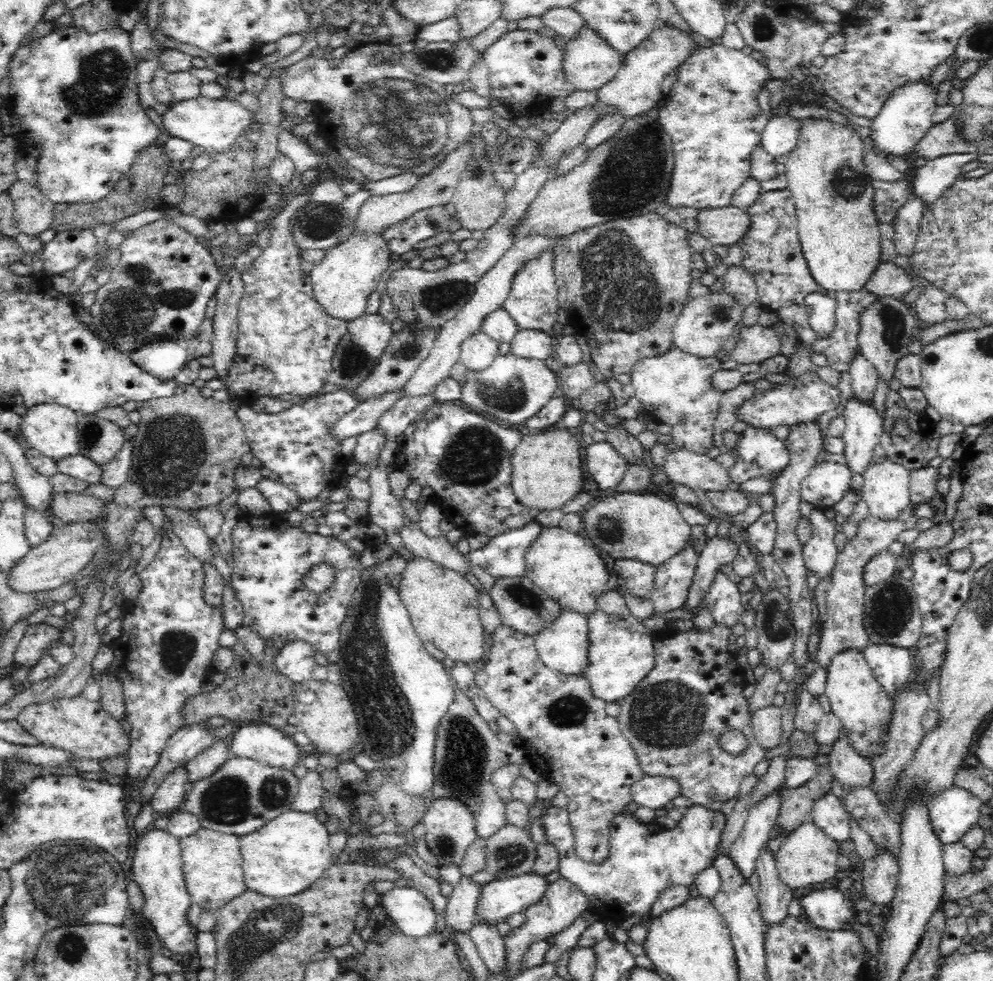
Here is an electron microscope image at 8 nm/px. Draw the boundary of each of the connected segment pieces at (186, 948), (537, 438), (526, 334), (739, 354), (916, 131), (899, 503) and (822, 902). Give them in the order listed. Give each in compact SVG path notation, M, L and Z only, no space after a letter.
M155 828L147 831L135 845L132 874L138 886L143 890L144 904L140 912L152 924L160 944L172 954L182 957L196 957L196 929L188 923L186 912L190 908L190 893L186 890L183 860L179 838L165 830Z
M568 429L542 430L538 434L527 434L521 437L516 452L512 456L512 487L518 502L529 509L558 510L568 500L572 500L578 492L583 491L584 470L582 470L582 454L580 447L583 444L581 436L575 435Z
M519 330L511 343L511 353L520 358L546 360L554 355L555 339L541 331Z
M757 323L745 326L729 356L738 364L758 364L780 354L780 348L781 340L771 326L764 327Z
M930 77L898 87L873 118L869 128L869 137L873 144L886 153L908 158L918 141L933 125L932 114L936 110L936 92L938 89L930 82Z
M886 459L882 463L872 463L862 474L864 484L862 486L863 501L869 508L869 515L882 520L898 518L900 514L911 504L910 470L905 466Z
M837 888L816 889L800 899L805 914L819 929L840 930L856 914L855 903Z

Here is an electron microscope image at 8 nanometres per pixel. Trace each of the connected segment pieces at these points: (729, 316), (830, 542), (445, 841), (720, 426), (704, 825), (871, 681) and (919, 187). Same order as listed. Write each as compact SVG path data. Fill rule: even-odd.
M709 293L703 297L690 298L682 308L673 326L673 348L685 351L698 358L710 358L723 350L726 341L737 329L737 323L743 316L744 306L738 304L733 296L720 293Z
M814 508L808 516L812 523L810 540L803 546L802 557L806 570L814 572L819 580L832 575L839 553L834 545L834 535L837 533L835 521L828 518L823 509Z
M434 798L421 822L427 829L425 841L438 859L438 867L456 865L459 868L466 849L477 837L474 815L469 807L457 798Z
M742 382L736 388L723 393L716 416L714 430L718 433L728 432L736 424L739 404L748 400L756 389L753 382Z
M702 806L687 807L688 812L672 830L663 829L656 834L658 824L640 824L633 814L618 814L610 824L610 854L604 862L584 862L575 851L575 836L567 808L545 808L540 818L546 829L547 842L558 850L558 870L590 901L590 908L604 910L618 906L626 916L638 914L644 924L652 919L650 908L662 890L670 886L689 886L702 870L713 866L718 856L727 816L721 810L715 813Z
M842 650L827 668L825 695L830 699L831 712L842 722L844 734L852 742L852 749L870 763L885 752L887 730L895 712L891 694L876 681L871 666L860 650Z
M974 153L946 154L928 159L924 166L916 168L913 194L926 206L932 205L956 182L956 178L962 174L962 166L972 160L977 160Z

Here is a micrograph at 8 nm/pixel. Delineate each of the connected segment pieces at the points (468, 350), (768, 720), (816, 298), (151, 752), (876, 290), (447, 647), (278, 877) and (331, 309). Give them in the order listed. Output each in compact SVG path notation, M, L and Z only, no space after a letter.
M481 331L471 335L462 345L460 362L467 370L483 371L499 353L499 343Z
M778 706L760 708L752 715L754 740L766 751L780 744L783 711Z
M813 292L805 298L807 318L815 335L830 336L836 326L836 299Z
M166 531L162 537L160 548L154 559L144 568L139 577L142 588L134 599L127 601L123 607L121 635L111 644L113 650L120 650L118 662L106 670L106 675L118 676L124 691L125 710L131 730L128 768L124 780L142 779L150 774L158 762L168 740L185 724L185 707L190 698L199 696L202 686L208 683L208 672L213 668L214 652L221 646L220 635L224 628L224 612L222 606L212 607L204 601L204 565L196 558L180 540L180 537Z
M882 262L864 286L866 290L879 297L889 296L898 300L902 300L904 294L908 294L914 287L911 276L906 270L898 268L892 262Z
M414 557L401 572L399 594L412 626L423 642L433 642L454 662L473 664L484 656L484 627L480 618L479 590L466 577L441 564Z
M288 811L280 814L262 828L241 837L241 855L243 858L243 877L247 890L272 898L300 894L314 884L322 873L333 865L332 849L325 824L319 822L313 813Z
M354 233L338 246L326 250L324 259L308 272L313 288L313 297L320 303L326 314L342 320L360 318L366 310L368 296L376 290L384 272L392 260L382 234Z

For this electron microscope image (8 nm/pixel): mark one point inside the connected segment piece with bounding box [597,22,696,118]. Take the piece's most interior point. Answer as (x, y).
(636, 88)

